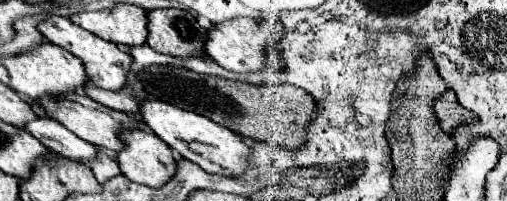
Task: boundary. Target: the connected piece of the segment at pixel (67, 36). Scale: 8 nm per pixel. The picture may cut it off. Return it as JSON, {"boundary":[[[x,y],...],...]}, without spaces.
{"boundary":[[[50,16],[46,22],[42,22],[38,26],[38,30],[46,36],[48,42],[66,48],[70,54],[78,56],[88,72],[88,78],[92,84],[104,88],[104,90],[112,90],[112,92],[120,92],[128,86],[128,72],[132,66],[132,58],[128,56],[128,52],[120,50],[114,42],[106,42],[102,38],[98,38],[96,34],[72,24],[70,18],[62,18],[62,16]]]}

